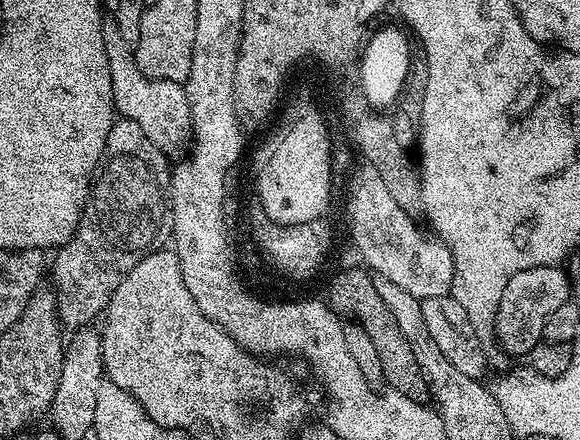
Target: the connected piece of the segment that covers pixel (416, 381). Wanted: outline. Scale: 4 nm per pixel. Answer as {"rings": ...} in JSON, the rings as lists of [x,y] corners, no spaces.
{"rings":[[[364,267],[361,268],[349,268],[330,282],[327,303],[334,313],[354,312],[357,315],[354,316],[356,323],[360,324],[367,338],[371,338],[379,366],[383,366],[383,381],[392,391],[403,394],[403,398],[411,398],[417,404],[429,404],[429,387],[419,370],[419,362],[415,362],[415,354],[411,354],[411,342],[403,338],[399,322],[395,322],[395,314],[391,314],[391,310],[387,310],[387,302],[379,298],[377,280]]]}

